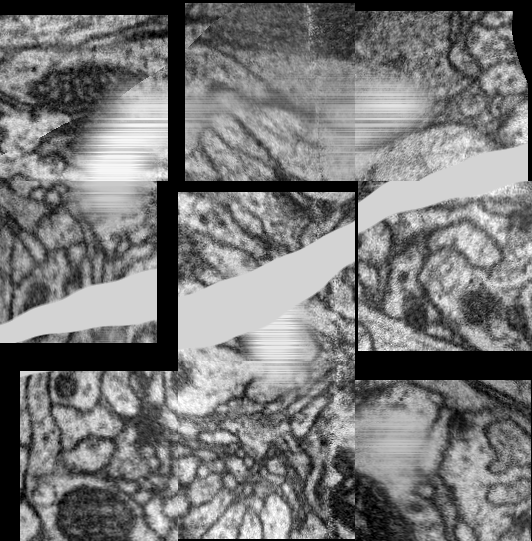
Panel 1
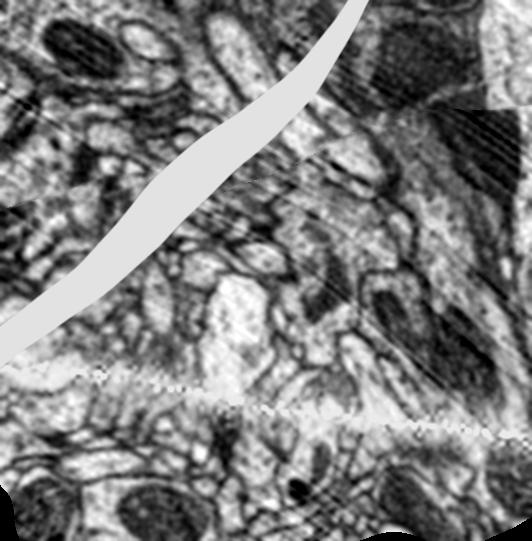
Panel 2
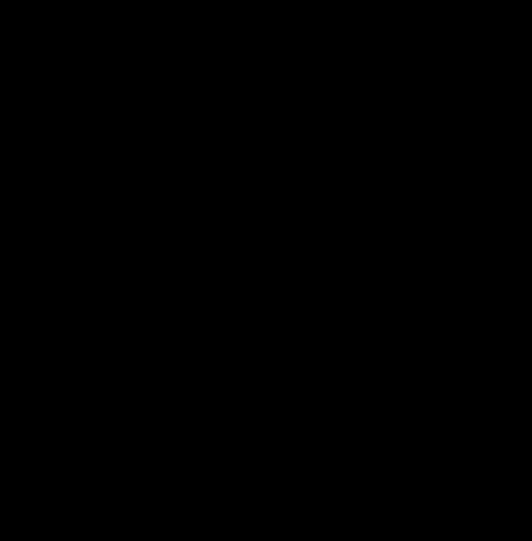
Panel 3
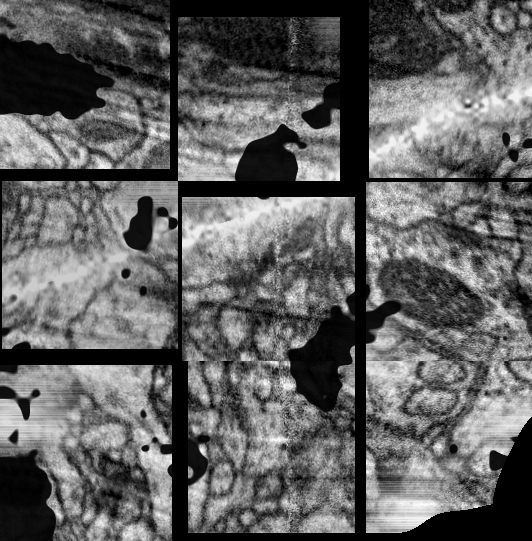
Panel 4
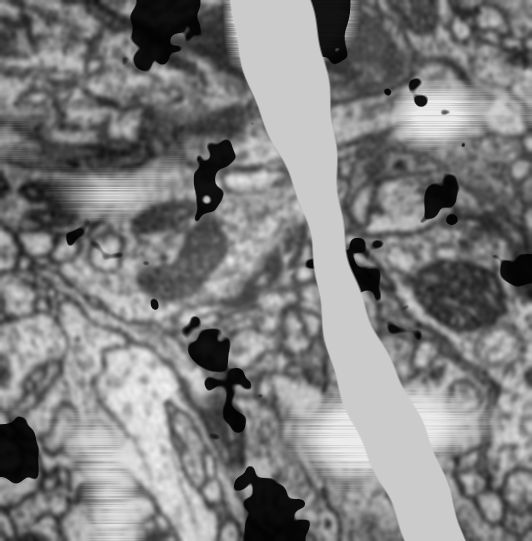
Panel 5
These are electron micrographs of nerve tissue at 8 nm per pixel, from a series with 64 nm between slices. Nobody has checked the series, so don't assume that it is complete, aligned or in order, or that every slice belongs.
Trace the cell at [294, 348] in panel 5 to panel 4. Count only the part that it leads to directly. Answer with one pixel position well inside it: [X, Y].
[294, 299]

